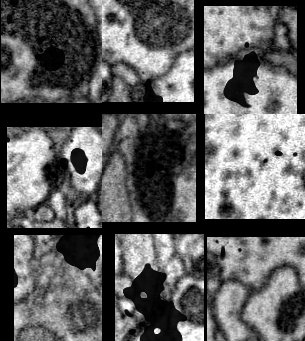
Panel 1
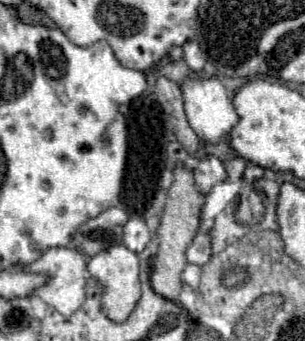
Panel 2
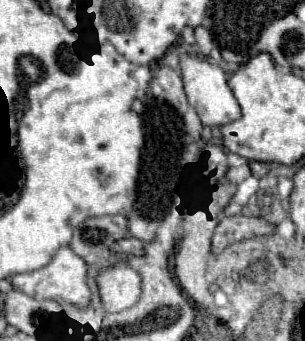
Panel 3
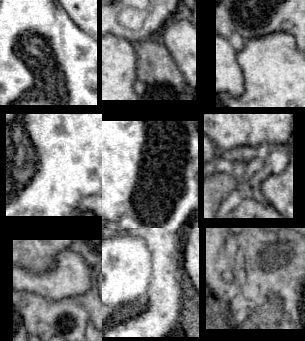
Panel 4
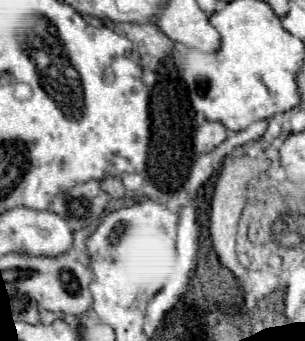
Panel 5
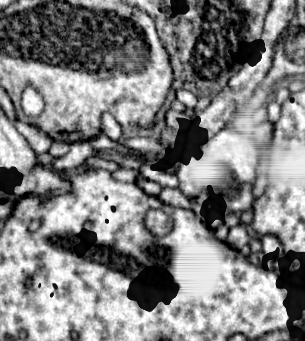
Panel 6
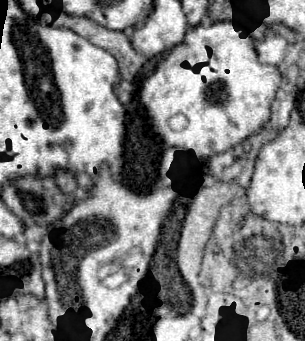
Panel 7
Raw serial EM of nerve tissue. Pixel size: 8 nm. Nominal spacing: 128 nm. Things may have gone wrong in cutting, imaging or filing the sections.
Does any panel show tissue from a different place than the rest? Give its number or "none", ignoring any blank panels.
6

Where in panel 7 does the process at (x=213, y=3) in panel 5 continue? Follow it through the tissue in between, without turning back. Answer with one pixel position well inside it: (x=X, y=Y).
(x=195, y=0)

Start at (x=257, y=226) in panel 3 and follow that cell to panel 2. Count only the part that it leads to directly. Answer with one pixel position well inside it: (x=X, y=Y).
(x=199, y=254)

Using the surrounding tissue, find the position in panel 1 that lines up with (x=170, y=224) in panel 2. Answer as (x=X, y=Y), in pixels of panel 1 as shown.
(x=144, y=253)

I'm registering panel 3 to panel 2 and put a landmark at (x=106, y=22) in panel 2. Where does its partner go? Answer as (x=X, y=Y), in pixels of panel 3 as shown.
(x=117, y=23)

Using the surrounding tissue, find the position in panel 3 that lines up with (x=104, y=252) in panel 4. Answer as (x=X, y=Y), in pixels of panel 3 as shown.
(x=102, y=258)

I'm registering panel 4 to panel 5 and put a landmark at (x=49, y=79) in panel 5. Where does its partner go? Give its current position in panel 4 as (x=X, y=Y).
(x=41, y=85)

